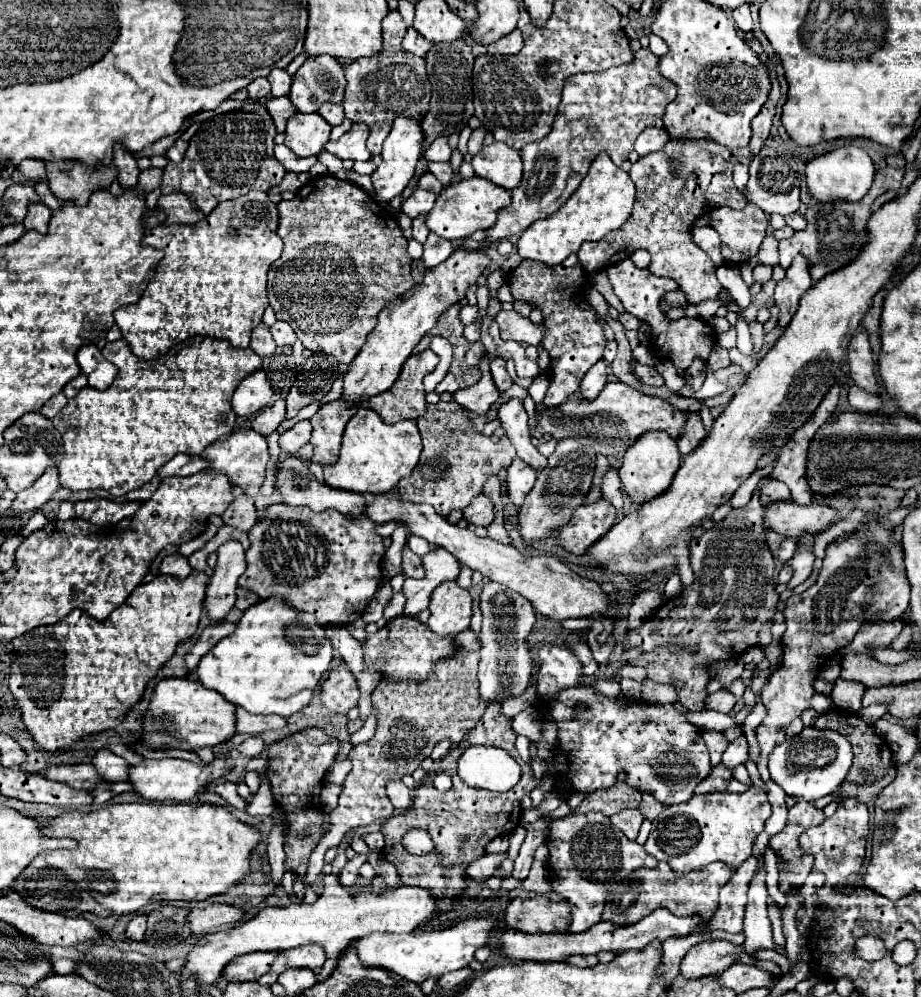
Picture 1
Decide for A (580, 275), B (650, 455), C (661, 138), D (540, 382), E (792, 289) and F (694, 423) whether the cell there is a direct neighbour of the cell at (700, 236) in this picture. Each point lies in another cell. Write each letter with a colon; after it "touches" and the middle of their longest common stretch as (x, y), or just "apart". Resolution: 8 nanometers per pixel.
A: apart
B: apart
C: apart
D: apart
E: apart
F: apart

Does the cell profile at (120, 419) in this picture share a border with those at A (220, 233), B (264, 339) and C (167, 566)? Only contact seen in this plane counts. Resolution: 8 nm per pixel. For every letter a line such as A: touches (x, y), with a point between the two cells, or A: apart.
A: touches (179, 343)
B: touches (256, 353)
C: apart

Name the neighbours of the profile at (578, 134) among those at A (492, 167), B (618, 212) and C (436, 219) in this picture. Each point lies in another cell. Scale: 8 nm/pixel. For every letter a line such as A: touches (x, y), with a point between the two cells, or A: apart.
A: touches (522, 170)
B: touches (575, 189)
C: touches (502, 209)

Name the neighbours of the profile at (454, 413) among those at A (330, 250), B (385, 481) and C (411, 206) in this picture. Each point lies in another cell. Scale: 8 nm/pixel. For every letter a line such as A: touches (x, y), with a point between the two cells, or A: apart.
A: apart
B: touches (419, 455)
C: apart

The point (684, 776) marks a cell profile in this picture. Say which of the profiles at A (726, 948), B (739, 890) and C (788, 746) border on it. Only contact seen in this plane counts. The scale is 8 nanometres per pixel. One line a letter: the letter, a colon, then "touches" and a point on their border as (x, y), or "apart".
A: apart
B: apart
C: apart

